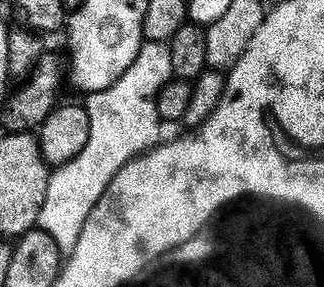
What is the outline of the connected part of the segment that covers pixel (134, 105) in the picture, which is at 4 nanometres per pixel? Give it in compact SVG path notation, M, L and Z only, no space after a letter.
M148 41L139 46L138 53L132 56L132 67L128 67L116 83L85 98L88 143L84 143L84 151L80 151L80 155L57 166L48 179L48 191L44 195L44 207L40 207L37 228L52 235L63 251L76 247L84 219L88 219L92 207L96 207L116 171L120 171L120 167L127 165L133 157L159 144L157 95L172 77L169 44Z

